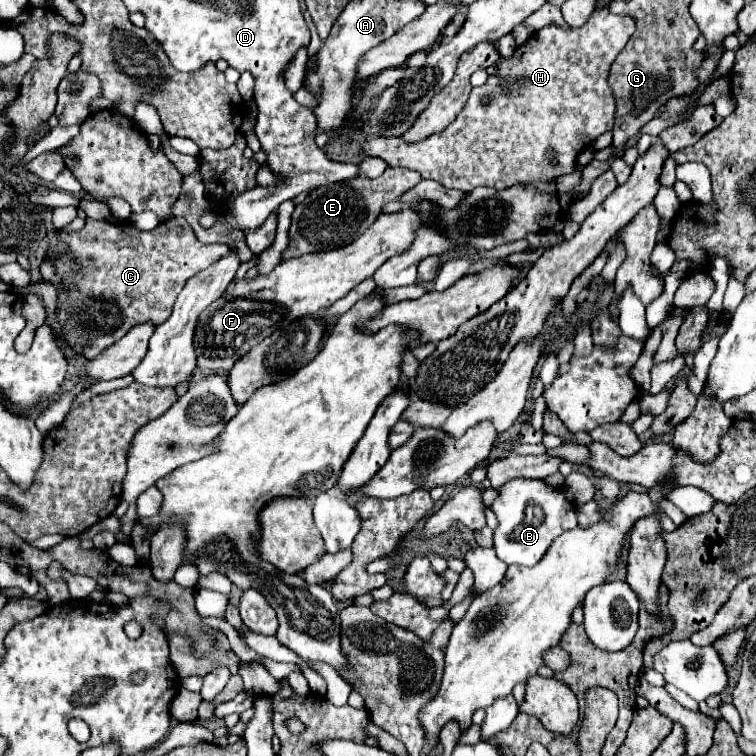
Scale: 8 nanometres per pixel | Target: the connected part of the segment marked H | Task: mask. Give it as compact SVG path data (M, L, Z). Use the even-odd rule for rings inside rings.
M608 6L598 8L598 12L588 18L588 24L580 28L564 30L558 24L548 24L534 32L526 44L518 46L510 60L500 60L496 64L496 76L490 76L484 86L472 88L464 110L444 132L432 134L416 144L406 144L402 138L368 138L362 144L362 154L384 158L388 166L404 166L420 172L422 178L430 178L446 188L460 188L466 192L476 186L504 190L516 184L544 182L570 174L578 154L614 126L616 102L612 90L608 88L608 72L614 58L634 34L634 28L636 22L632 22L632 16L616 16L608 10ZM482 94L492 96L490 104L480 102ZM548 150L556 154L556 166L550 164L546 156Z

